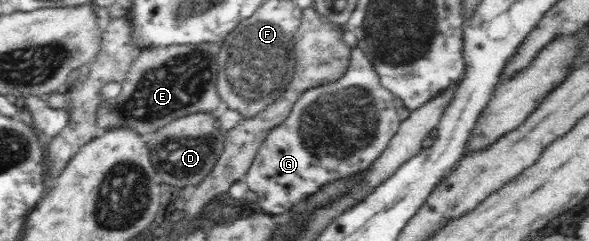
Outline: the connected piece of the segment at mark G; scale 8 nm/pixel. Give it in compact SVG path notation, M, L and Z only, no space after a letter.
M358 46L351 50L348 67L340 79L304 91L296 99L288 117L268 131L242 179L248 189L257 193L257 203L265 214L282 215L326 183L364 171L388 147L391 137L398 131L400 119L396 115L394 98L395 95L382 86L380 75Z

